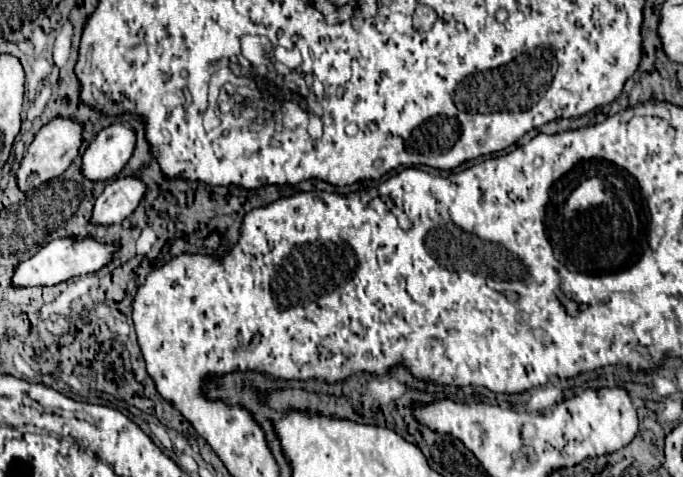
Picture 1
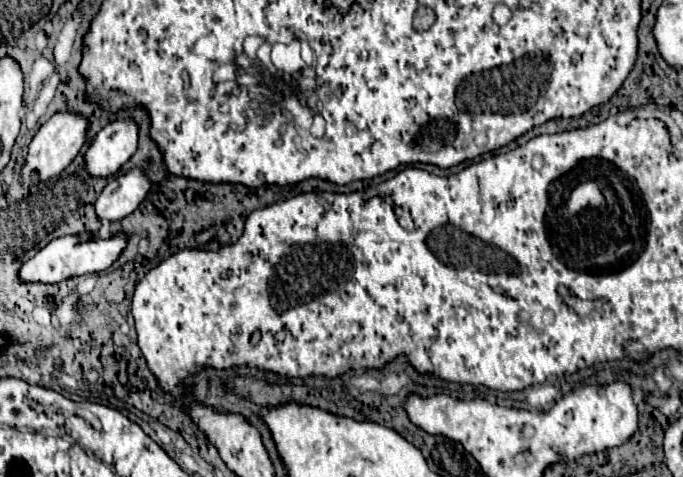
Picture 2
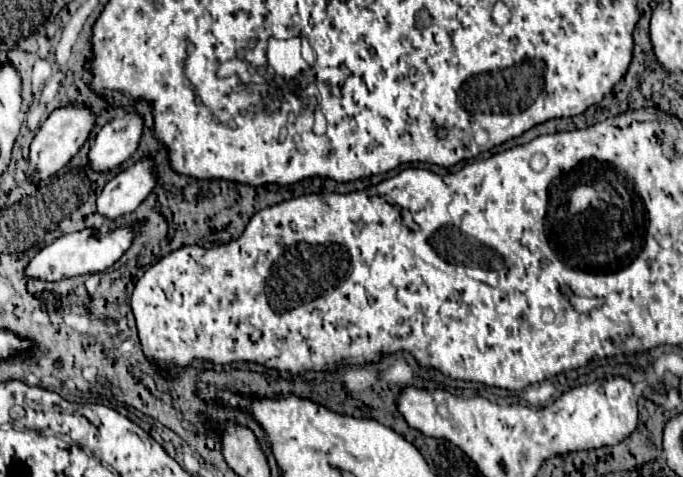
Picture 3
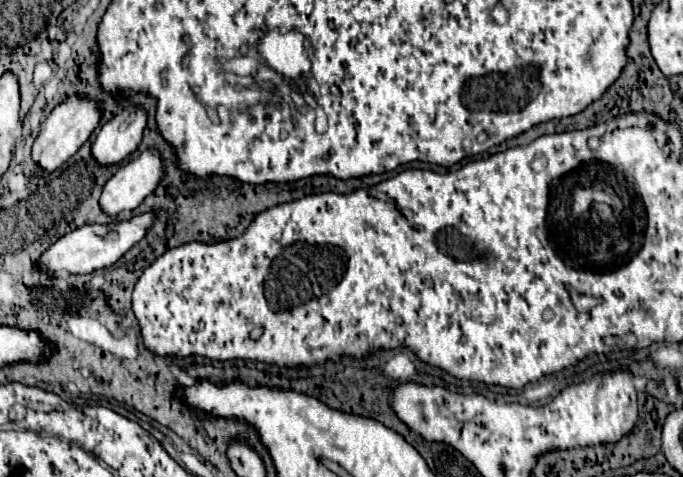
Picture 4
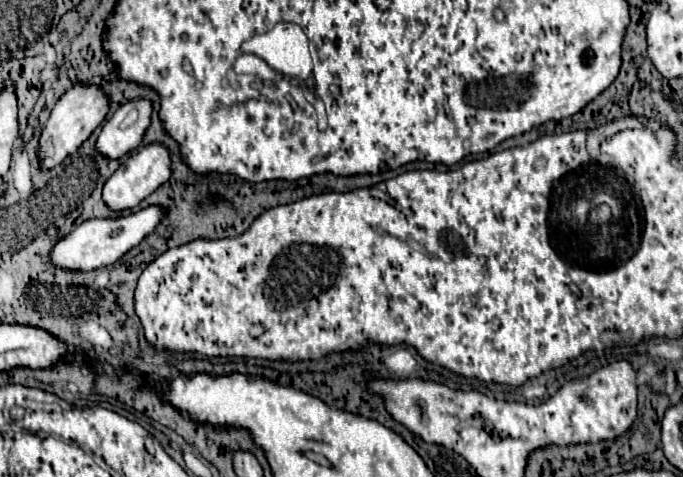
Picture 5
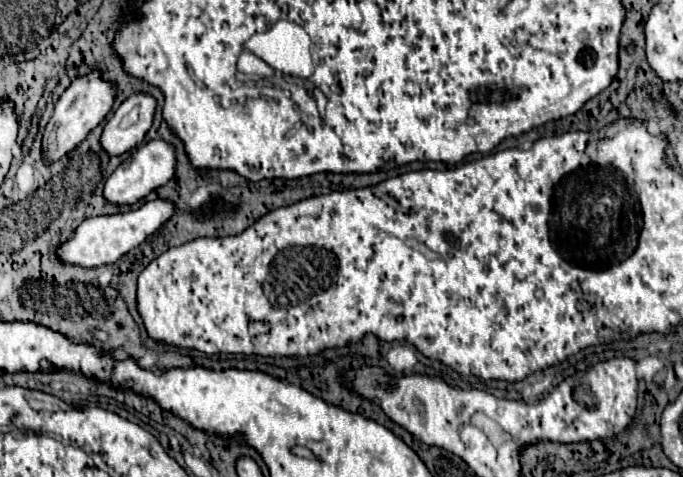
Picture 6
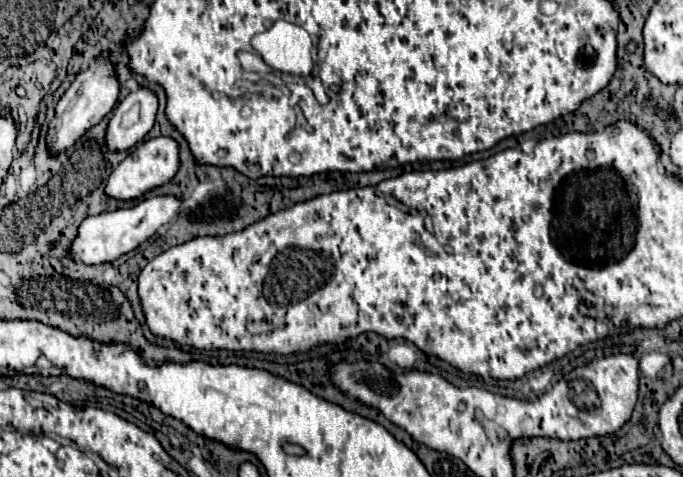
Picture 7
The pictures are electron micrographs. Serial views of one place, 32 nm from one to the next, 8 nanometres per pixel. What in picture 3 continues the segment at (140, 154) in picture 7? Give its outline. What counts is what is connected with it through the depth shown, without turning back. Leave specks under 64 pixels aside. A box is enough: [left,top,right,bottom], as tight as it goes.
[96,158,154,220]

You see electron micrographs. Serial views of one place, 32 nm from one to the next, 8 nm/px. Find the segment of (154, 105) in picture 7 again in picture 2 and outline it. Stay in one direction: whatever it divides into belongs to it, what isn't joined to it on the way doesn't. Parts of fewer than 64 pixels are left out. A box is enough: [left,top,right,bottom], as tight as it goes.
[84,118,138,178]

